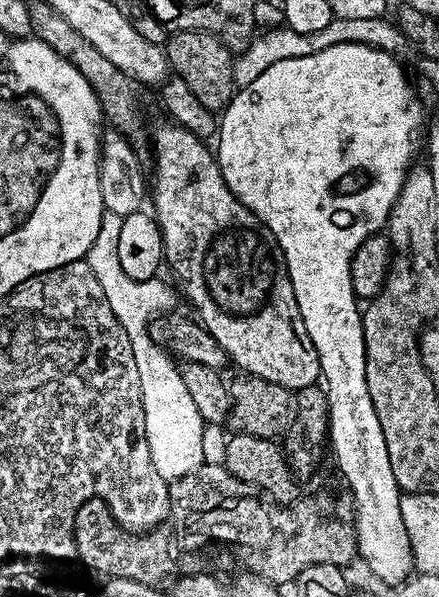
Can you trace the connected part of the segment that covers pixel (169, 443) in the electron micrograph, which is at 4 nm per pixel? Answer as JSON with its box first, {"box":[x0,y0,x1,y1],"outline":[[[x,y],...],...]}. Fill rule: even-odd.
{"box":[84,211,203,482],"outline":[[[103,211],[100,234],[92,242],[90,251],[84,259],[92,266],[92,274],[100,281],[108,306],[120,322],[120,326],[130,336],[132,354],[136,358],[136,370],[140,373],[140,394],[144,402],[144,430],[148,438],[148,450],[152,454],[152,466],[168,482],[178,481],[182,476],[195,472],[203,464],[201,432],[203,421],[196,405],[184,386],[175,363],[165,347],[158,345],[147,335],[152,318],[173,309],[174,292],[161,278],[152,280],[133,280],[124,274],[124,266],[118,261],[118,243],[122,217]]]}

